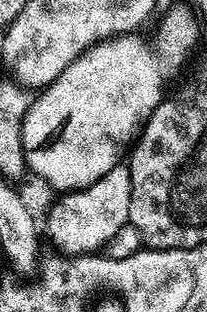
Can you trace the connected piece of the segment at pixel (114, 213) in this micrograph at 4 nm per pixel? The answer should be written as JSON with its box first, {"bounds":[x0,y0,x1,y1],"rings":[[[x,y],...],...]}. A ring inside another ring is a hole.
{"bounds":[44,163,130,254],"rings":[[[120,163],[104,178],[79,192],[68,192],[57,197],[59,200],[50,208],[46,216],[44,232],[50,235],[61,253],[74,254],[79,250],[94,254],[105,249],[107,242],[116,235],[130,218],[130,170],[125,163]]]}

